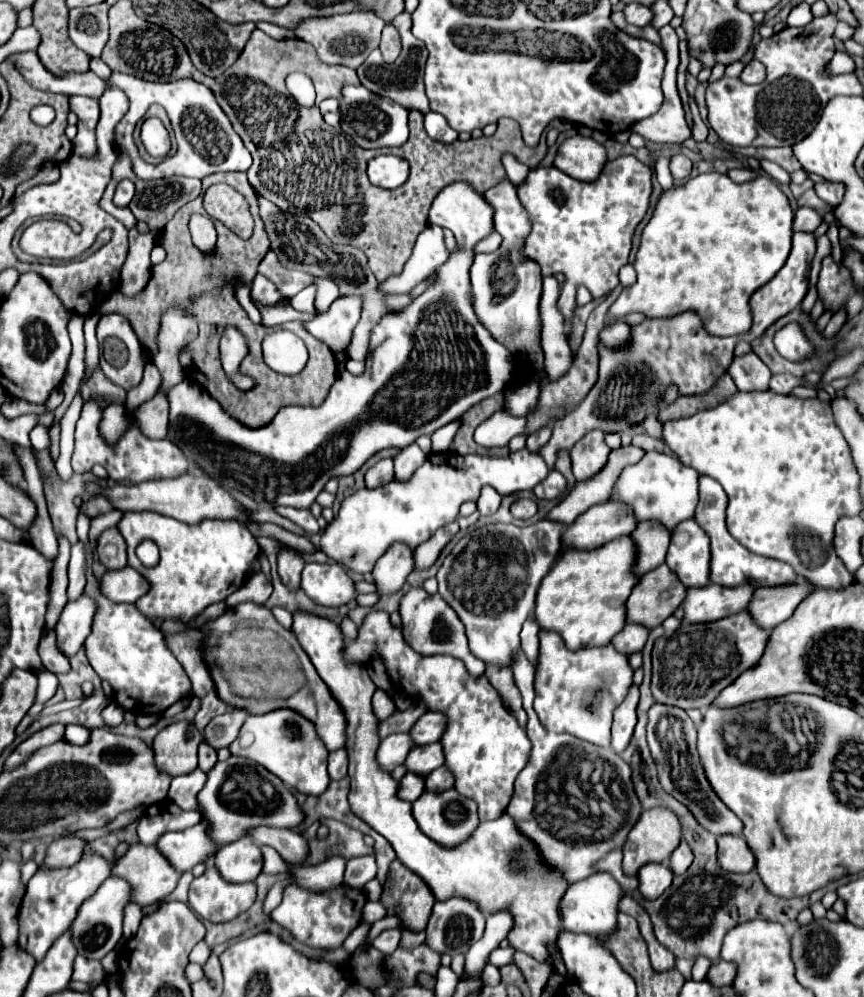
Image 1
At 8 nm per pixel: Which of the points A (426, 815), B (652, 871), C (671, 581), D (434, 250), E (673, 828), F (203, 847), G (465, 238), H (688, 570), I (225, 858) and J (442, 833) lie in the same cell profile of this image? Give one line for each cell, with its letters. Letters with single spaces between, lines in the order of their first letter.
A J
B
C
D
E
F
G
H
I

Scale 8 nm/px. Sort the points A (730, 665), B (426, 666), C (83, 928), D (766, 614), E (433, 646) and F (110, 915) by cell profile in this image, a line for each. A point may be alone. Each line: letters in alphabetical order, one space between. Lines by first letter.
A
B
C F
D
E

